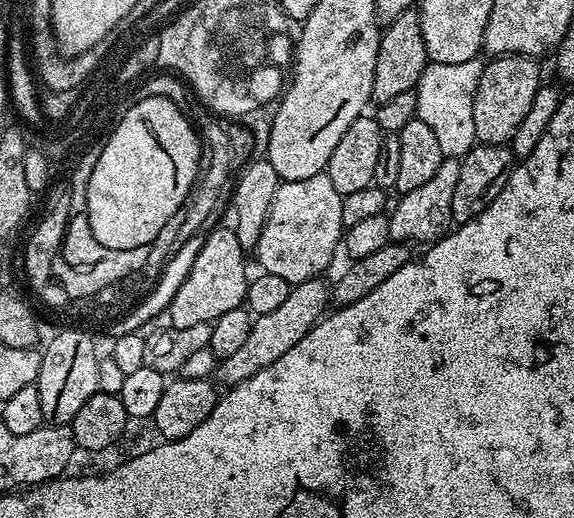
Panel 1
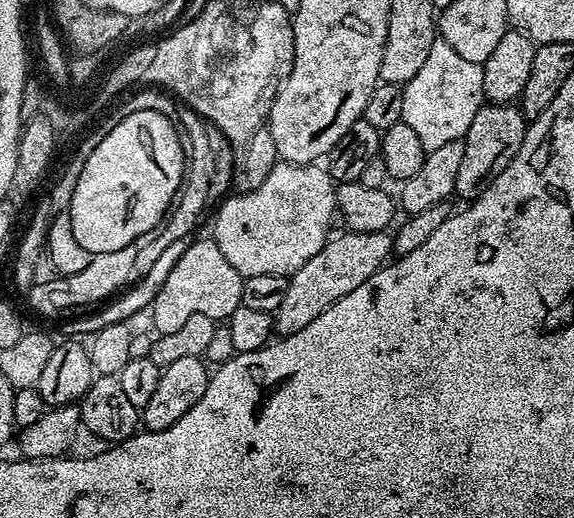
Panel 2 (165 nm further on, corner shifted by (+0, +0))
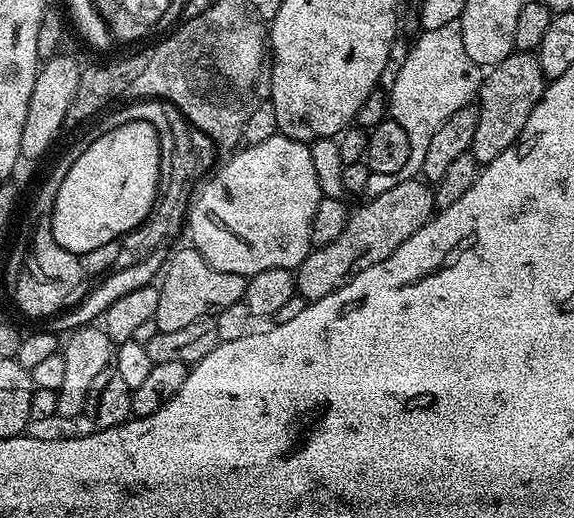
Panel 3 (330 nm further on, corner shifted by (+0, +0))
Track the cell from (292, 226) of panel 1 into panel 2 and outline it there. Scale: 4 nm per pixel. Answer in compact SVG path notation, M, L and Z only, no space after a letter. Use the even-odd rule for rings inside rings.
M278 162L270 174L266 174L262 186L229 195L215 209L216 225L211 235L218 250L226 254L230 266L234 266L240 276L278 274L289 277L298 266L310 262L330 238L328 227L332 224L332 215L335 217L338 212L336 186L327 167L319 163Z

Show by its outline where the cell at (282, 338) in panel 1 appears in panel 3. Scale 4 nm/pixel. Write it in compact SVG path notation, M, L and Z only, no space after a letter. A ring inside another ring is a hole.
M400 178L389 184L392 185L381 196L374 197L369 204L362 205L357 212L355 209L349 215L346 230L342 230L334 242L321 248L313 247L300 267L295 269L296 290L305 301L326 298L326 294L346 286L346 282L362 270L390 258L390 254L394 254L394 250L398 250L410 234L432 219L436 198L433 189L423 179Z

